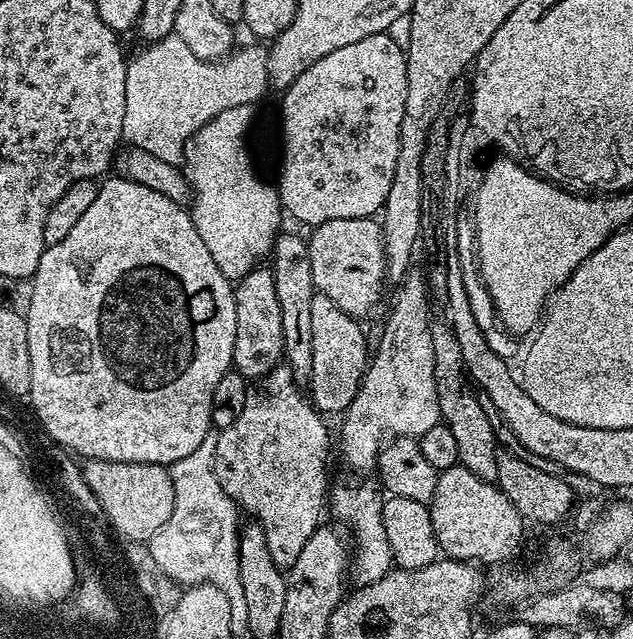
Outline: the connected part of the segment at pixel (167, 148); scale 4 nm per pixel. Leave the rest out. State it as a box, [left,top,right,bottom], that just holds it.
[122,35,270,165]

